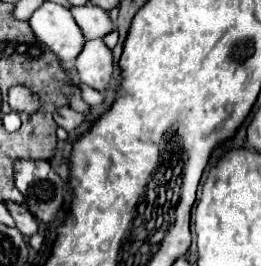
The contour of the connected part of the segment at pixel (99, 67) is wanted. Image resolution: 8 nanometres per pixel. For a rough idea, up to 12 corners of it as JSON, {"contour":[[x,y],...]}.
{"contour":[[102,39],[86,41],[74,65],[80,79],[106,91],[114,57]]}

